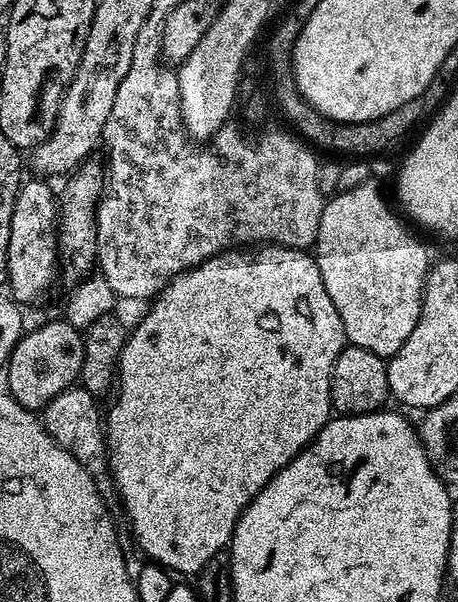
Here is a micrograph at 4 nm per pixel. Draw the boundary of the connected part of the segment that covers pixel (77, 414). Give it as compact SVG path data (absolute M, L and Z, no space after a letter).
M72 387L58 393L43 410L43 422L46 432L62 447L72 452L76 462L86 466L99 497L109 507L120 504L115 478L110 473L106 452L106 436L101 411L95 405L96 398L82 387Z

